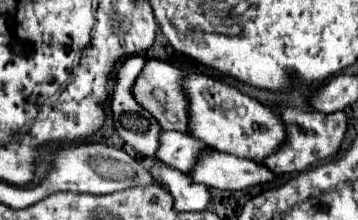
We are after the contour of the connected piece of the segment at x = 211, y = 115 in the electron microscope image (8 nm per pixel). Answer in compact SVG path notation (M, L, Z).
M187 72L183 86L185 94L189 96L189 134L203 140L211 148L237 158L261 162L269 154L275 154L281 142L285 142L287 130L283 118L269 106L263 106L257 100L241 94L235 86L199 72Z

